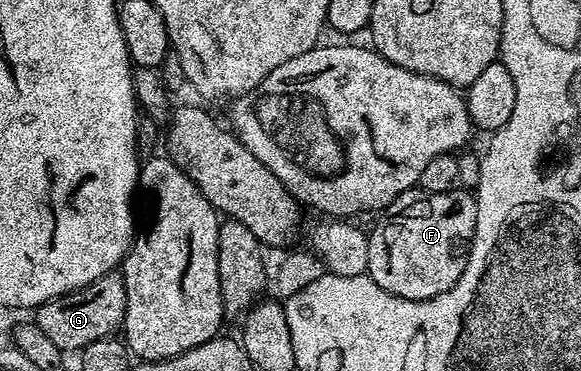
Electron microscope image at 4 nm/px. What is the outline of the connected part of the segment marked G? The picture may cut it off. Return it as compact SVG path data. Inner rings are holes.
M120 272L102 276L61 298L52 298L34 310L36 326L58 344L61 352L79 352L86 344L94 344L94 340L113 337L123 327L125 316L126 288L124 275Z

